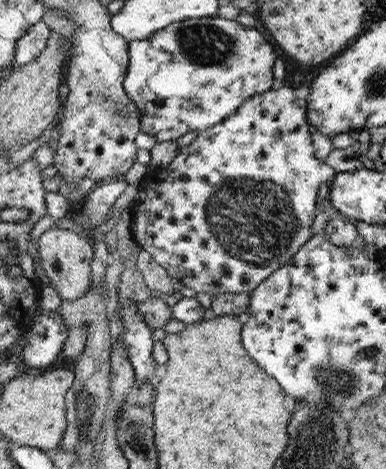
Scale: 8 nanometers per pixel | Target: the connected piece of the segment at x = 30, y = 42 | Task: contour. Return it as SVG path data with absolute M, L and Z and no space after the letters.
M46 19L31 28L30 32L18 43L17 63L26 66L42 57L50 45L53 33L54 27L48 24Z

